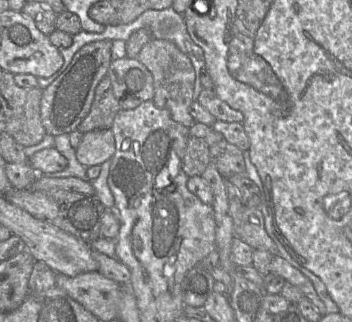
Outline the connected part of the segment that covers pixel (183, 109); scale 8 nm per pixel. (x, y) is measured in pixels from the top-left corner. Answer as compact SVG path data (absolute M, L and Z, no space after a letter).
M152 39L142 47L137 59L153 76L154 104L167 110L174 121L191 127L195 123L189 113L189 107L193 102L195 70L189 57L171 41Z

